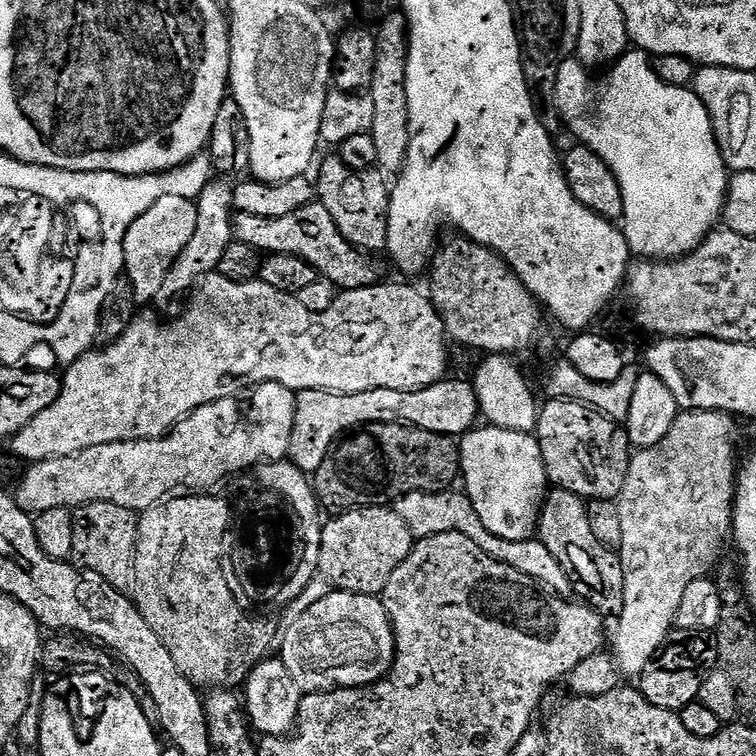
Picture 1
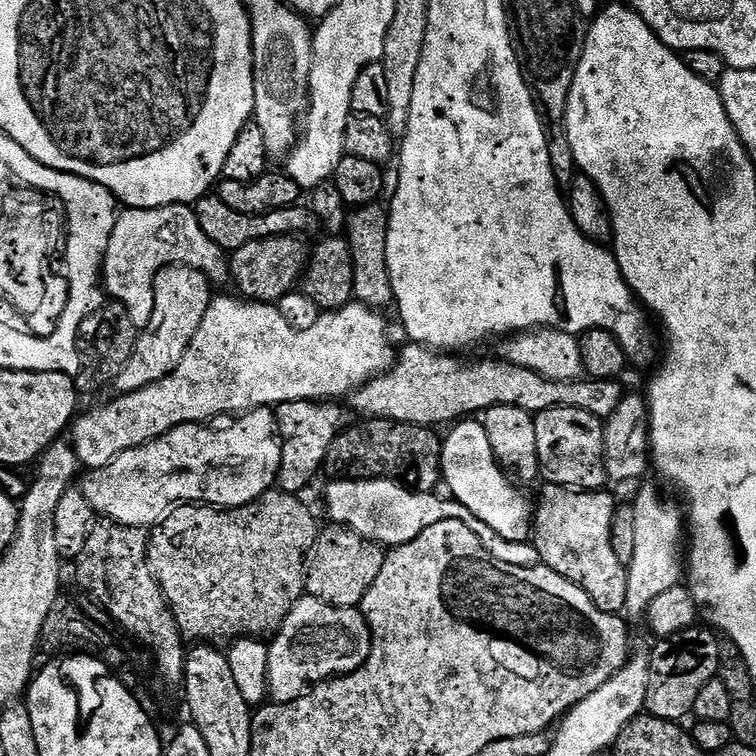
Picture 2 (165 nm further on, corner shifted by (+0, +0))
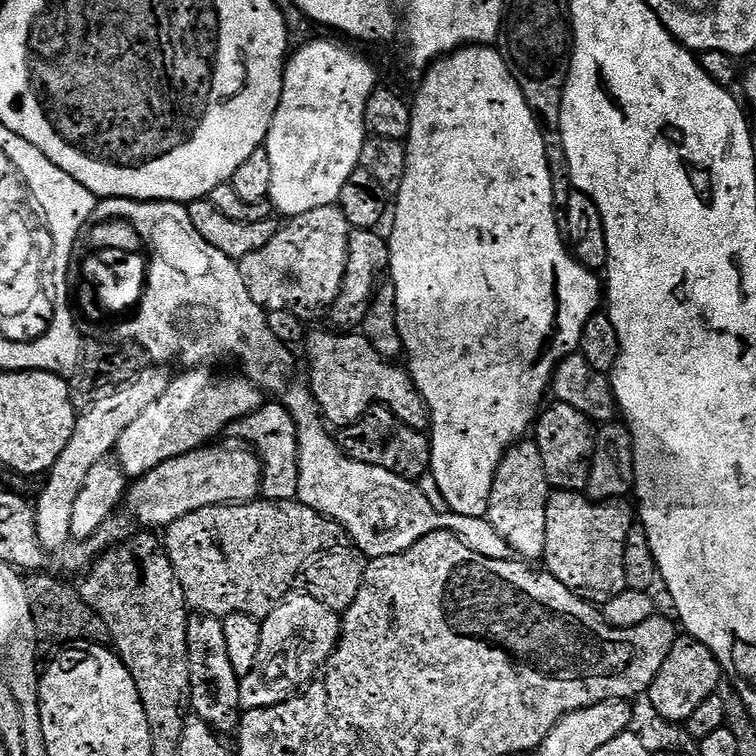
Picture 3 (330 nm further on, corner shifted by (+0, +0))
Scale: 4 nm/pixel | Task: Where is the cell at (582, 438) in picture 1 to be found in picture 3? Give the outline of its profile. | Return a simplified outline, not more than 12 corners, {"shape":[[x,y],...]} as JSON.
{"shape":[[559,402],[534,439],[553,489],[583,493],[597,425]]}

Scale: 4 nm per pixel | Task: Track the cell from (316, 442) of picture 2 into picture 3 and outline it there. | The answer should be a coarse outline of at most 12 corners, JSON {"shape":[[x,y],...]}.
{"shape":[[265,402],[227,435],[260,458],[260,496],[296,500],[296,424]]}

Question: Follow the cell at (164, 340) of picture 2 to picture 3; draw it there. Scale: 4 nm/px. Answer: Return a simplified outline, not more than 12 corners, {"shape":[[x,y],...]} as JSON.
{"shape":[[145,366],[97,395],[34,500],[45,550],[69,543],[86,473],[122,430],[166,394],[164,366]]}

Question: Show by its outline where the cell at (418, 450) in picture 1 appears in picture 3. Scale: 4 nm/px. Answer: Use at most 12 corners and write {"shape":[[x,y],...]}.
{"shape":[[383,406],[339,429],[354,462],[413,482],[432,441]]}

